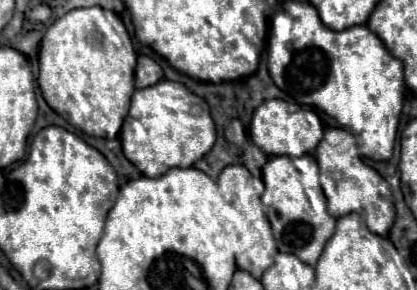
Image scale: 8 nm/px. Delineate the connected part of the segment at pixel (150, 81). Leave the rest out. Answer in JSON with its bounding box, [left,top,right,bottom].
[135,55,164,89]

